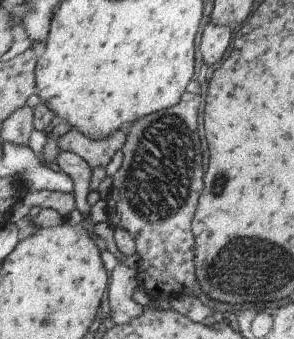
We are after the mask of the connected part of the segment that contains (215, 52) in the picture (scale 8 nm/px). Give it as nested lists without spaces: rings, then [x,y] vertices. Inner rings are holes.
[[[208,23],[200,34],[200,57],[206,64],[220,62],[232,44],[232,27]]]

